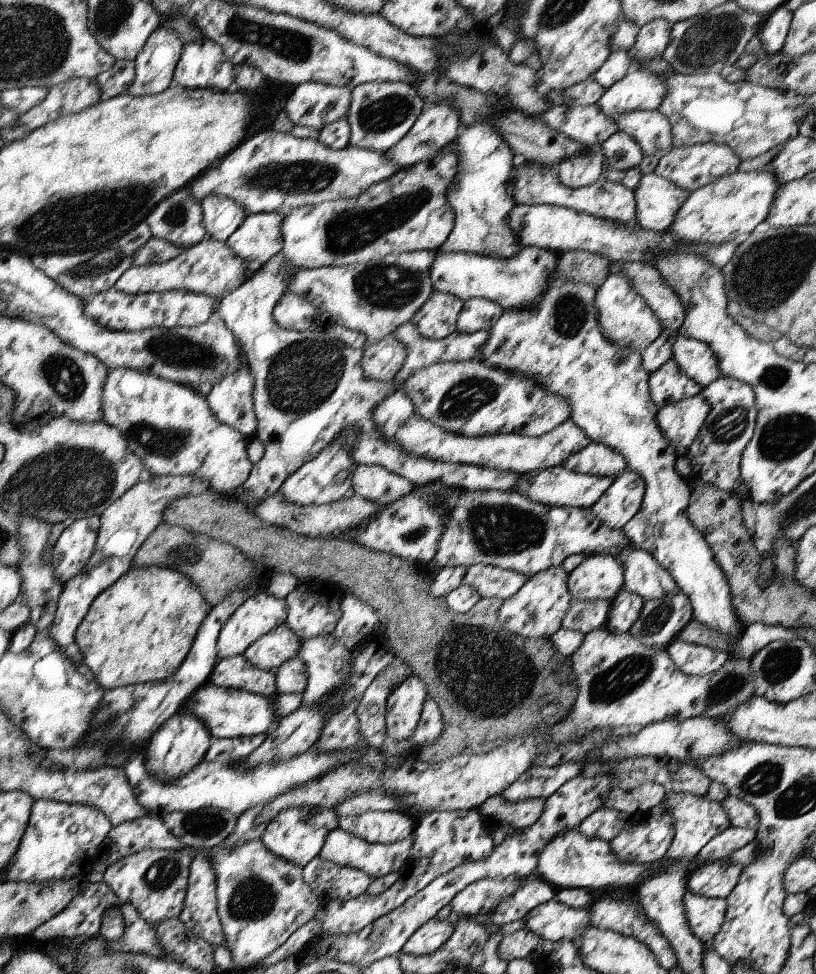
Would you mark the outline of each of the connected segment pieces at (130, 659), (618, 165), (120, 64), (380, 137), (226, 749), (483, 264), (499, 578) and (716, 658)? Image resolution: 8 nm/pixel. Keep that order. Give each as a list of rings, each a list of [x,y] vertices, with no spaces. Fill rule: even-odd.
[[[131,568],[112,586],[96,596],[76,630],[75,640],[82,654],[84,668],[104,691],[171,679],[172,674],[185,663],[196,632],[211,608],[200,590],[188,582],[190,580],[182,572],[176,572],[172,568]]]
[[[616,130],[609,140],[601,145],[606,167],[614,168],[625,175],[630,168],[636,168],[642,162],[644,154],[638,142],[625,134],[622,130]]]
[[[115,60],[112,68],[98,74],[94,80],[100,88],[101,100],[105,101],[126,93],[135,77],[135,63],[132,60]]]
[[[368,82],[351,90],[347,120],[351,129],[349,145],[387,152],[412,128],[425,103],[415,88],[402,82]]]
[[[258,734],[258,736],[214,739],[204,756],[204,761],[233,763],[236,760],[246,759],[264,743],[267,736],[267,734]]]
[[[536,246],[523,247],[512,258],[494,258],[484,254],[472,254],[472,252],[435,252],[434,262],[430,264],[430,282],[432,290],[447,293],[464,300],[466,303],[472,298],[487,299],[500,304],[504,311],[516,310],[516,306],[532,306],[538,302],[548,290],[548,276],[557,268],[558,254],[552,250],[545,250]]]
[[[472,565],[468,570],[463,583],[472,586],[481,598],[496,597],[507,600],[528,580],[528,576],[516,570],[507,570],[493,565]]]
[[[676,639],[666,648],[674,665],[686,676],[706,676],[720,670],[729,660],[725,650],[706,647]]]

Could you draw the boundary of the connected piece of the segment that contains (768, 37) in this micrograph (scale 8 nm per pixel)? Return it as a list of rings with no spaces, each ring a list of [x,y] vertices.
[[[781,5],[764,22],[758,36],[762,40],[762,50],[768,52],[768,55],[778,55],[783,50],[792,18],[793,13],[786,10],[784,5]]]

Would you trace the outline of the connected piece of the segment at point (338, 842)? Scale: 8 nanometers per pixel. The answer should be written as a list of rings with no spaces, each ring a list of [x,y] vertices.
[[[336,828],[336,830],[328,832],[328,837],[324,840],[324,846],[322,846],[319,856],[329,862],[336,862],[340,866],[350,866],[351,868],[362,870],[375,880],[391,872],[401,872],[408,864],[412,846],[412,835],[393,844],[370,843],[362,838],[357,838],[354,834],[349,834],[340,828]]]

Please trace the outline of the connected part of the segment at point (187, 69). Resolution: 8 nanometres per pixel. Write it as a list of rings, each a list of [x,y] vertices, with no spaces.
[[[204,37],[183,46],[182,58],[174,70],[174,83],[192,90],[216,86],[216,90],[230,91],[236,76],[235,70],[216,42]]]

